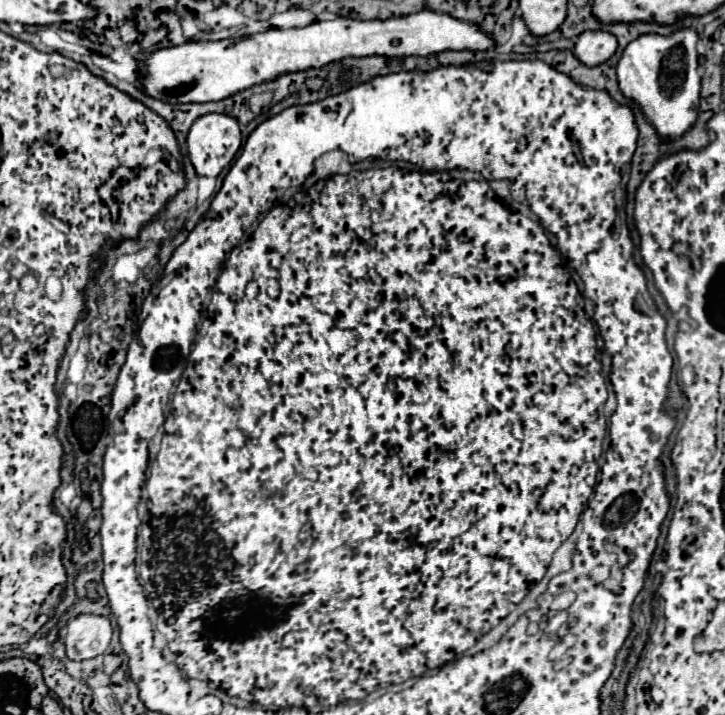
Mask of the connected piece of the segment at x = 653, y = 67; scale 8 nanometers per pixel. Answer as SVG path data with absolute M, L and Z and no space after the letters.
M680 28L670 36L642 34L632 40L618 62L618 84L626 98L636 100L642 106L644 116L652 122L660 136L680 138L698 116L700 100L700 76L698 76L698 32L692 28Z

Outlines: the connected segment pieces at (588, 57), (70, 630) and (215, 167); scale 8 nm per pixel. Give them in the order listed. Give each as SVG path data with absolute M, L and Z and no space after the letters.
M586 30L576 38L576 58L586 66L598 66L616 52L616 36L604 30Z
M80 614L66 622L66 656L70 660L88 660L106 652L112 638L110 620L96 614Z
M206 114L194 120L186 136L186 144L188 144L188 156L196 168L196 174L216 178L236 156L240 142L242 142L242 134L240 134L240 124L236 118L230 118L226 114Z

